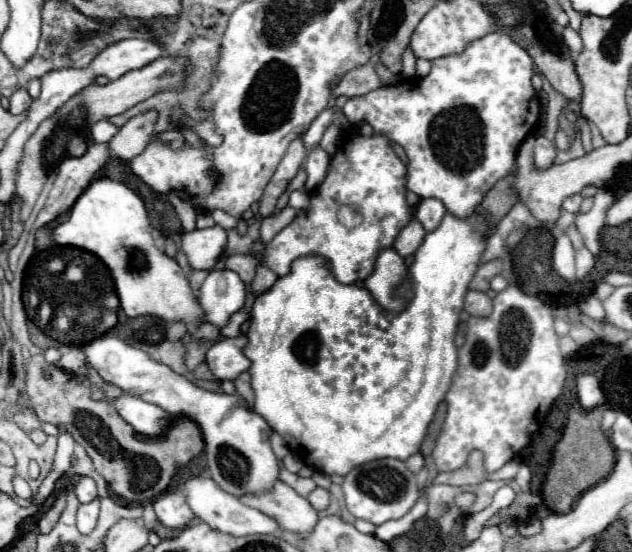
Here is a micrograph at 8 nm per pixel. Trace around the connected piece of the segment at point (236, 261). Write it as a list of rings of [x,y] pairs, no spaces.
[[[237,254],[237,256],[227,256],[225,258],[225,268],[235,270],[245,284],[249,284],[253,280],[255,268],[259,264],[261,264],[261,258],[255,258],[255,256],[241,256],[241,254]]]

